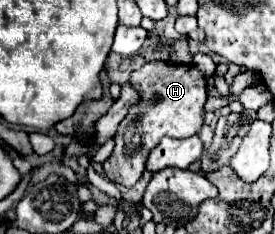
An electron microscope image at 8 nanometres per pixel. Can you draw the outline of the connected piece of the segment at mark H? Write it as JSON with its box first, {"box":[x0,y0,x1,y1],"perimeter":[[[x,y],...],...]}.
{"box":[102,60,206,186],"perimeter":[[[150,60],[140,70],[134,70],[128,78],[132,88],[140,94],[140,102],[132,104],[126,118],[120,122],[114,136],[114,152],[102,164],[108,180],[134,186],[144,172],[144,162],[150,150],[160,142],[160,138],[188,138],[200,132],[204,122],[204,102],[206,102],[206,78],[194,64],[168,64],[164,60]]]}

